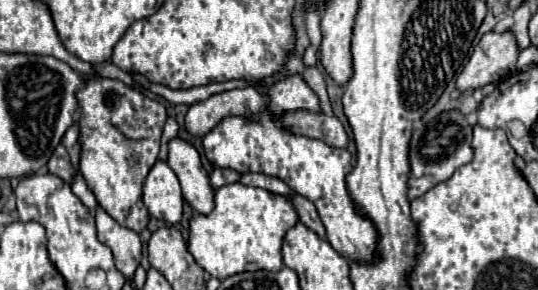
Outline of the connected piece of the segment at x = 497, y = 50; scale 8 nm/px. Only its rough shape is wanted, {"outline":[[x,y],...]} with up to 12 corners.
{"outline":[[489,31],[457,77],[457,89],[499,83],[515,71],[513,31]]}

